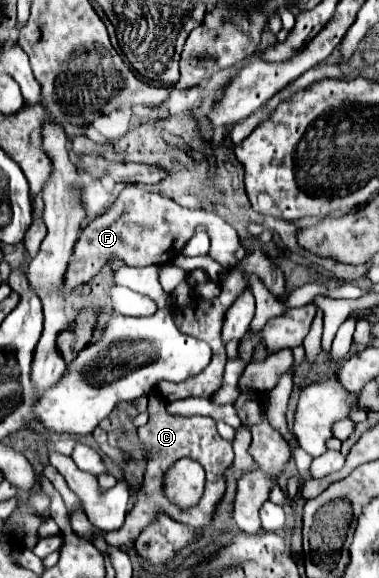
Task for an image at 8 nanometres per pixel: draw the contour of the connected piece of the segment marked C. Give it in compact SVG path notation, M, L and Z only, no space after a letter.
M158 393L150 395L148 413L150 413L150 421L142 429L138 429L142 451L146 455L146 473L144 473L142 493L138 495L132 511L128 513L124 527L120 531L102 535L110 545L120 547L124 551L134 549L134 543L136 543L138 535L142 533L142 529L146 529L146 525L154 523L158 513L170 513L170 503L160 497L162 495L162 475L170 467L170 463L174 463L180 457L192 457L206 469L206 489L204 489L204 495L202 495L200 503L194 509L190 509L186 513L180 513L178 519L174 519L174 521L178 521L182 525L190 525L194 529L204 529L206 525L210 525L214 521L216 505L224 497L224 491L226 491L226 475L224 473L234 461L232 443L224 441L218 435L216 421L212 417L200 417L200 415L178 417L178 415L170 415L166 411L164 401L158 399Z

